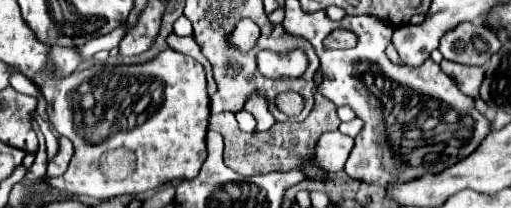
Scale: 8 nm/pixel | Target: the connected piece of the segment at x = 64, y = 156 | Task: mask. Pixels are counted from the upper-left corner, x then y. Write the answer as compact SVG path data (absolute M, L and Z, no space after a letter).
M58 138L60 140L60 150L58 154L48 162L48 170L46 170L46 180L50 178L56 178L56 176L62 176L70 164L70 158L74 154L74 148L72 148L72 142L68 138Z

